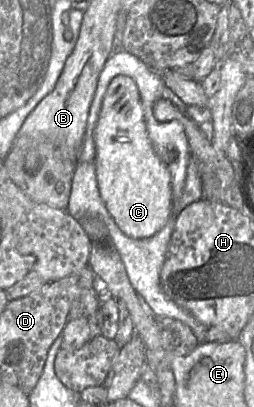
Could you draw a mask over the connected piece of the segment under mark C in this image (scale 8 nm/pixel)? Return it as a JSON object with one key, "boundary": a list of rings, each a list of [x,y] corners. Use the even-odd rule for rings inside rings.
{"boundary":[[[127,75],[115,76],[104,95],[94,129],[95,169],[100,196],[127,236],[148,238],[160,231],[171,214],[171,175],[155,153],[143,117],[139,91]]]}

